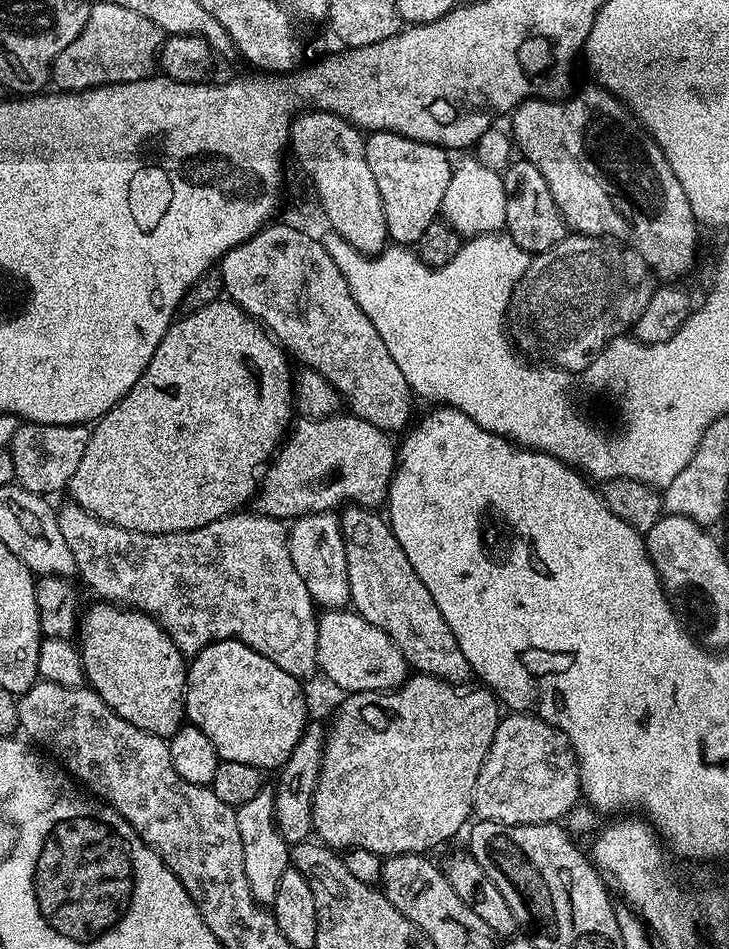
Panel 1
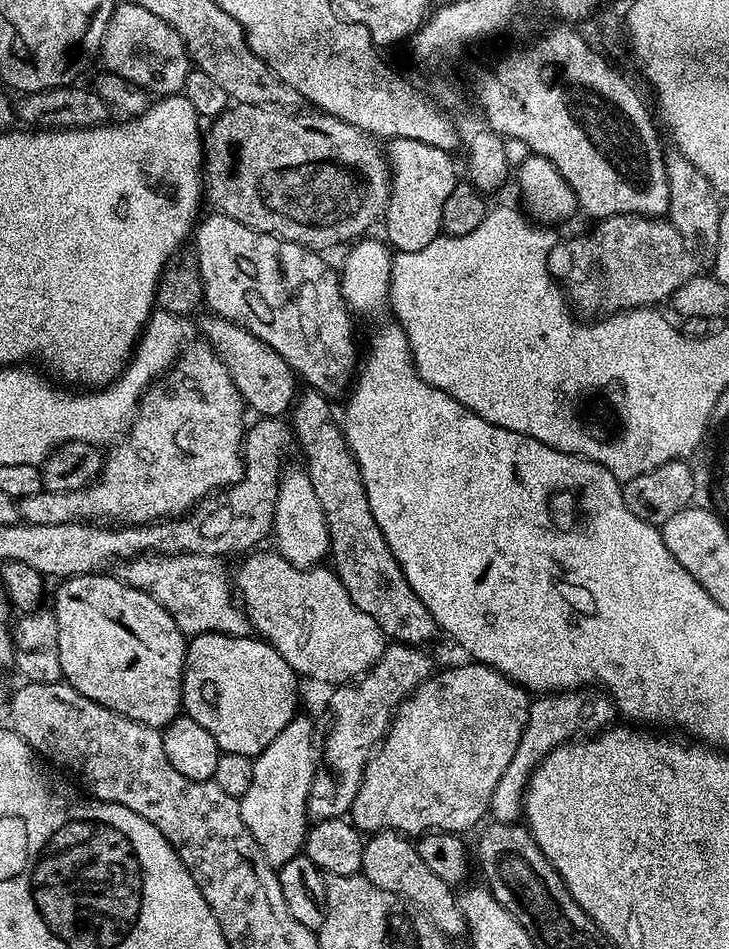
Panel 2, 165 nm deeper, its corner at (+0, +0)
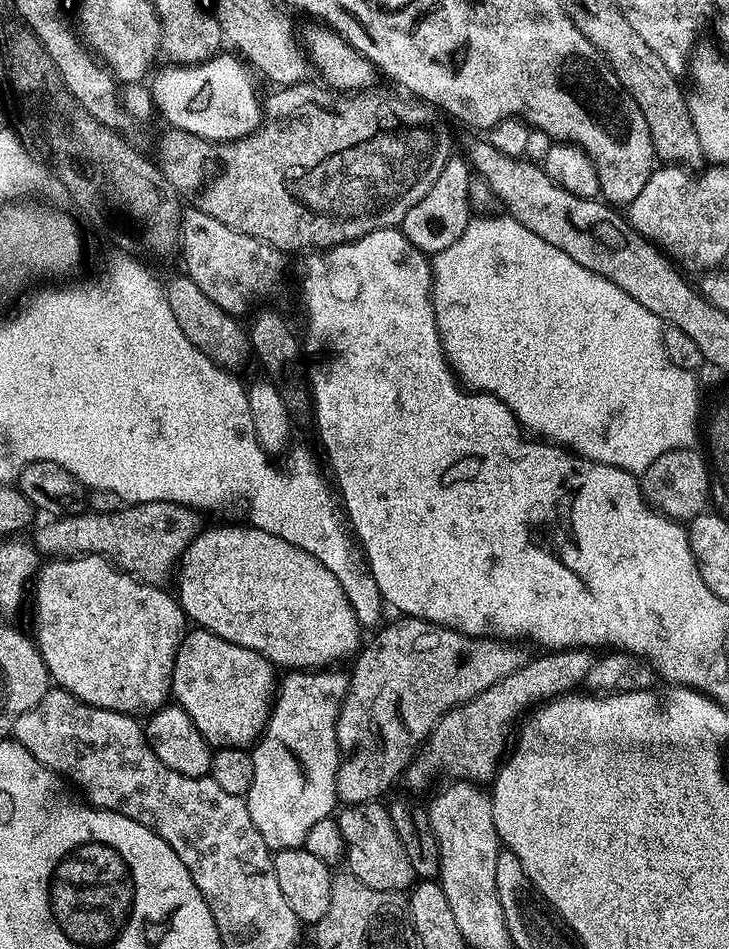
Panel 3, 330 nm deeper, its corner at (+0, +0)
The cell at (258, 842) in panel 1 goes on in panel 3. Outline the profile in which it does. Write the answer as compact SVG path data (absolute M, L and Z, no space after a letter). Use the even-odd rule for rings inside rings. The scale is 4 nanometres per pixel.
M336 670L289 671L281 684L279 681L268 725L251 749L254 782L250 782L246 799L250 818L254 818L254 826L269 850L303 848L306 834L310 834L316 823L329 819L337 811L336 771L340 765L340 747L336 741L336 719L349 689L348 676L332 671Z

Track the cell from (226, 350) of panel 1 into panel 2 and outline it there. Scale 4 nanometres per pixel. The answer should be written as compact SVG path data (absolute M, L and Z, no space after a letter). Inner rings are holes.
M189 343L179 353L178 359L162 382L153 383L140 397L131 424L124 435L107 449L103 457L103 468L92 483L72 491L41 490L38 494L30 494L19 501L21 517L27 523L58 526L71 524L75 518L80 522L115 522L120 526L155 524L158 520L191 512L205 496L213 495L227 488L229 484L240 481L244 474L242 453L246 431L246 405L220 355L212 349L211 344L199 343Z

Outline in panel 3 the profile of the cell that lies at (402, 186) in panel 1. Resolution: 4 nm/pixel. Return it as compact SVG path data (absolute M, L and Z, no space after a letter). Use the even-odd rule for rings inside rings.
M453 158L446 162L442 174L434 178L434 186L426 190L426 194L410 210L406 210L406 218L402 225L404 237L408 239L419 252L435 254L446 250L462 238L462 230L466 230L472 207L468 198L470 196L470 182L473 173L467 159Z

